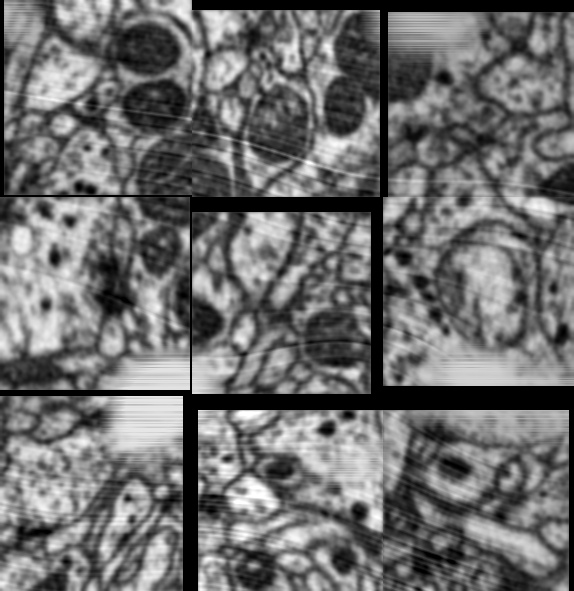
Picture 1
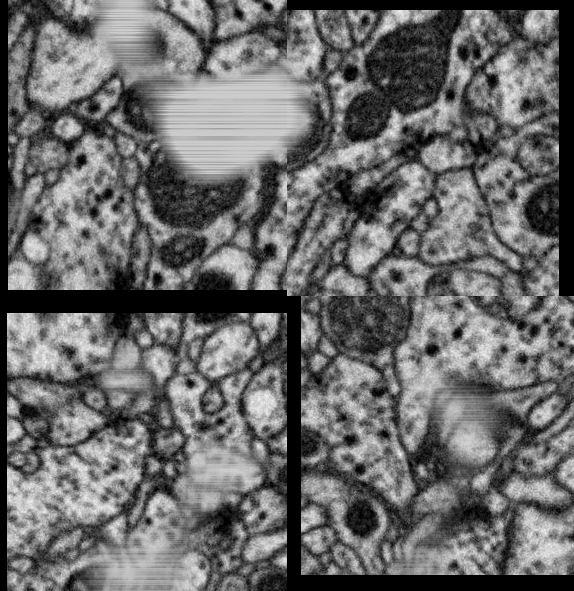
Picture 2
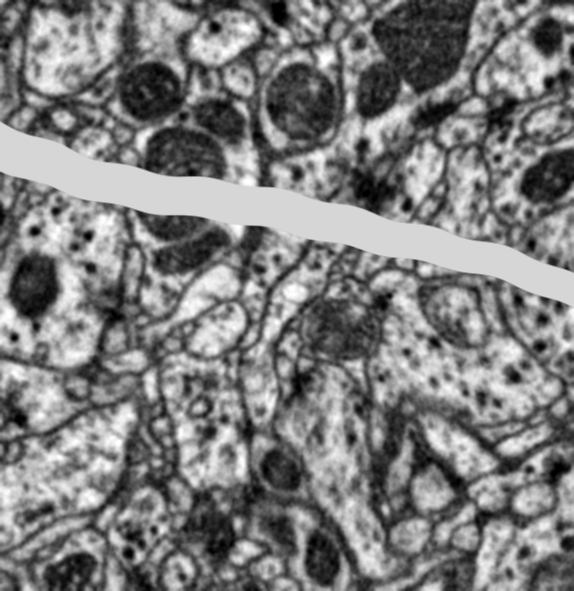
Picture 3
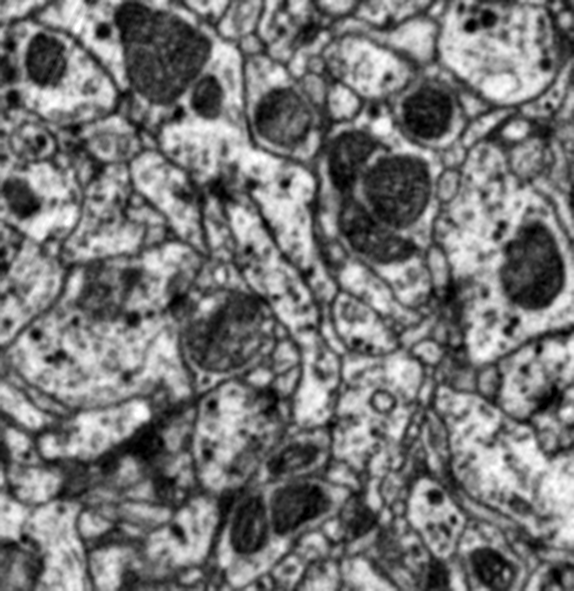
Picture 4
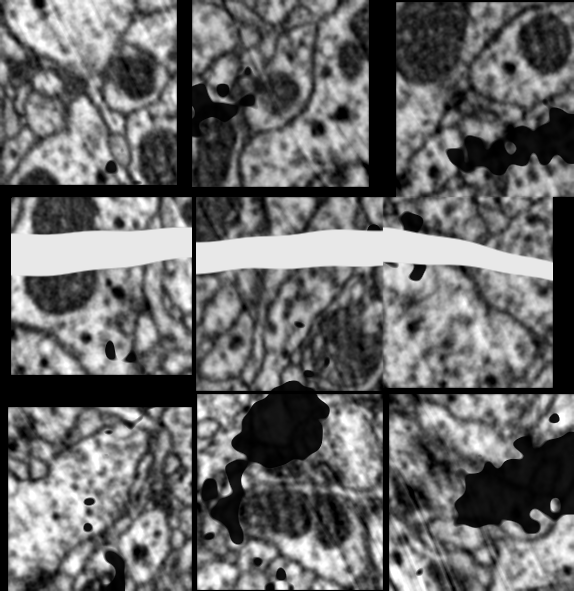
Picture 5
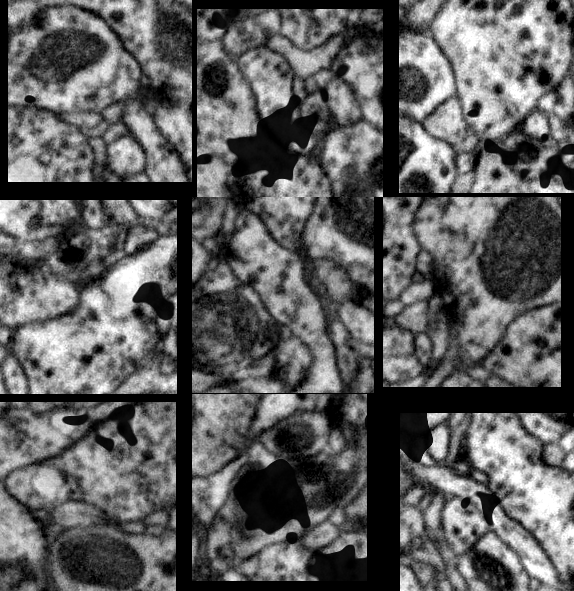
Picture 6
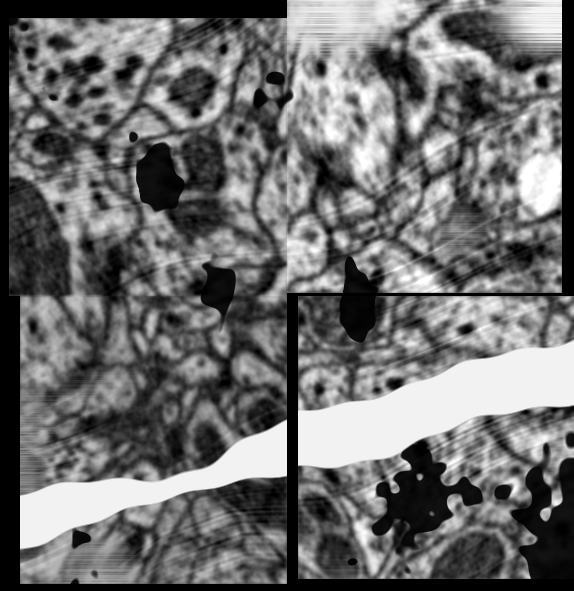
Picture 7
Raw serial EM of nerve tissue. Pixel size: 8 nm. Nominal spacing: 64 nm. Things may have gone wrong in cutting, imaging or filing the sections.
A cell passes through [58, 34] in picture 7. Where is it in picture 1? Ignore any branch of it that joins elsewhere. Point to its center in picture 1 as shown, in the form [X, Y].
[61, 74]

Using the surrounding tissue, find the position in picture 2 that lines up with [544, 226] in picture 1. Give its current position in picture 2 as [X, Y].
[535, 258]

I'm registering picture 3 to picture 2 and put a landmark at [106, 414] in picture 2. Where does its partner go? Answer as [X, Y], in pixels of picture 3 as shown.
[92, 399]

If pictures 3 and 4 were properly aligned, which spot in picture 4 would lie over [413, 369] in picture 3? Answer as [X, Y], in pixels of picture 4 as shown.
[145, 369]

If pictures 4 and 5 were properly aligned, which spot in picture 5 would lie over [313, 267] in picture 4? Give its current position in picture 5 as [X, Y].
[272, 286]

